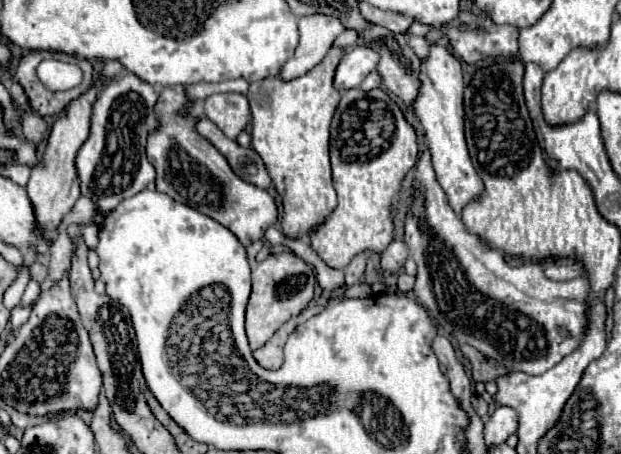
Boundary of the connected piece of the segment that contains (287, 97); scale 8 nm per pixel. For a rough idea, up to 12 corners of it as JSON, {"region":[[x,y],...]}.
{"region":[[343,49],[247,93],[251,145],[307,237],[337,207],[329,123]]}

